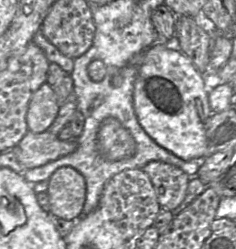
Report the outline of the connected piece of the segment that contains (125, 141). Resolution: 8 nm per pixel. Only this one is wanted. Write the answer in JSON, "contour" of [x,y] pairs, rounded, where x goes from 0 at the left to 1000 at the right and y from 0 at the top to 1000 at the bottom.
{"contour":[[[458,470],[428,494],[411,562],[419,614],[462,647],[547,635],[576,606],[559,538],[483,470]]]}

